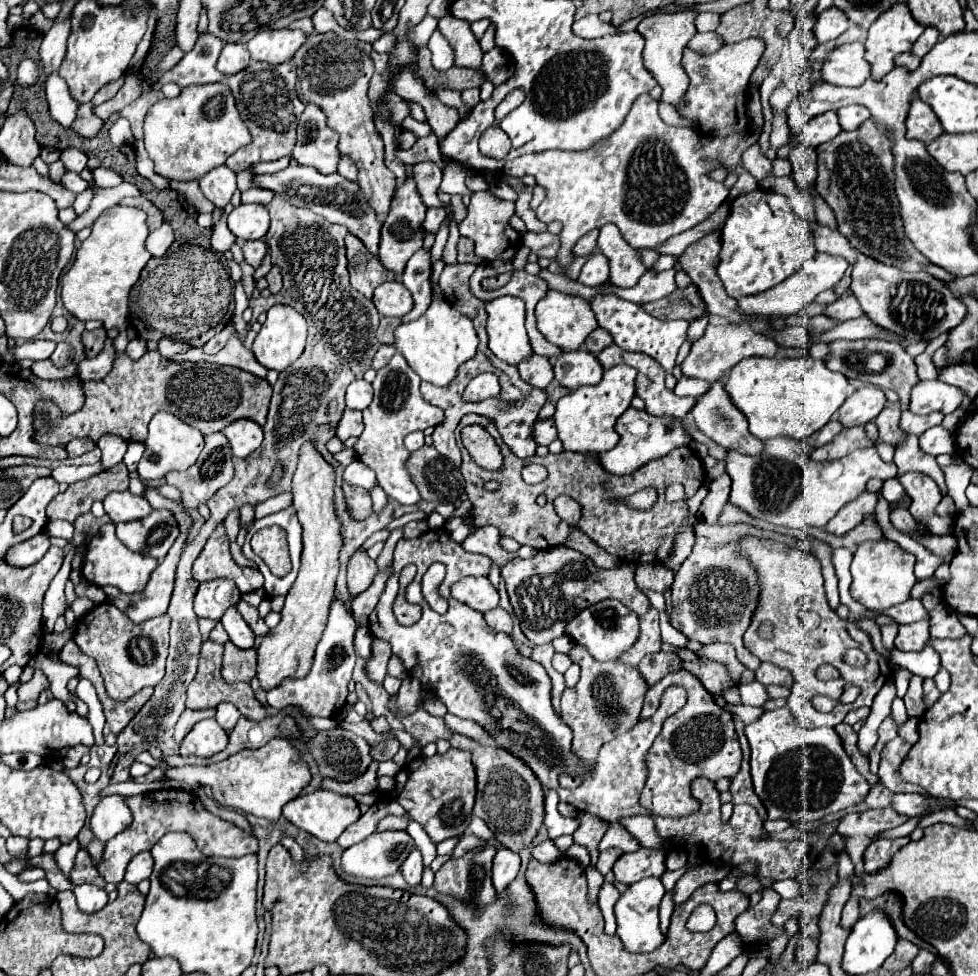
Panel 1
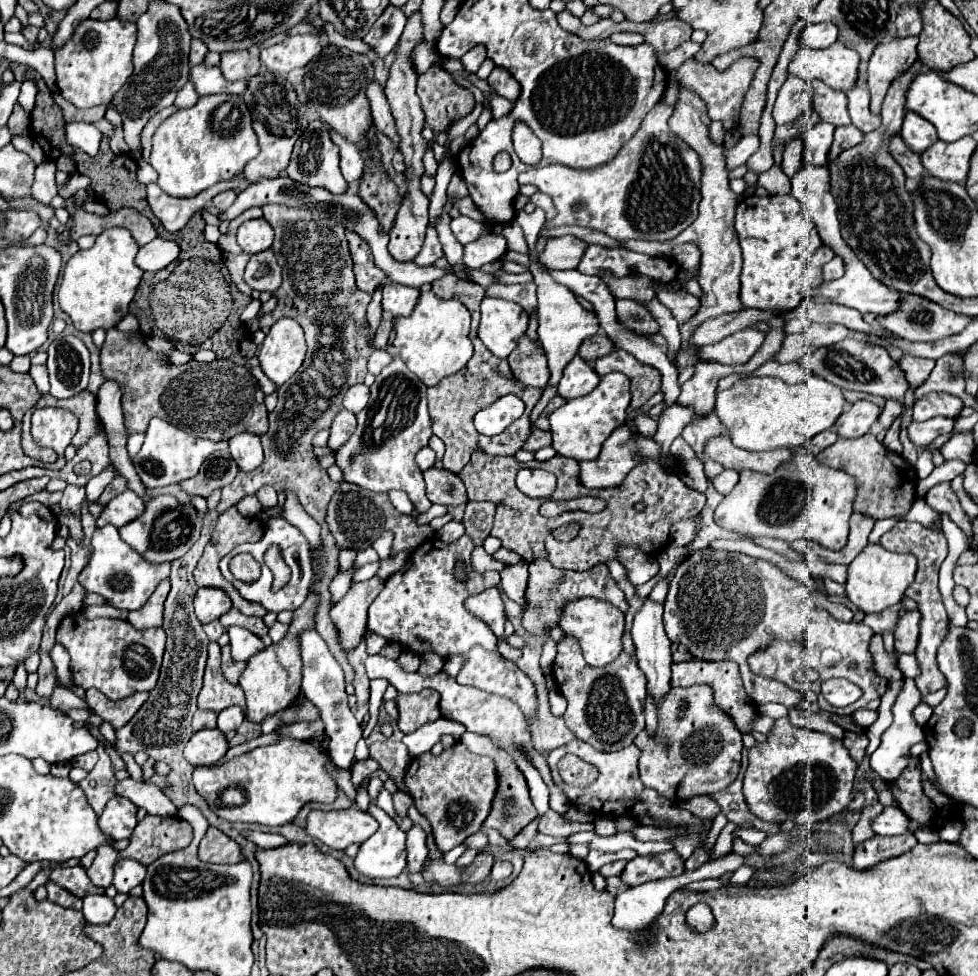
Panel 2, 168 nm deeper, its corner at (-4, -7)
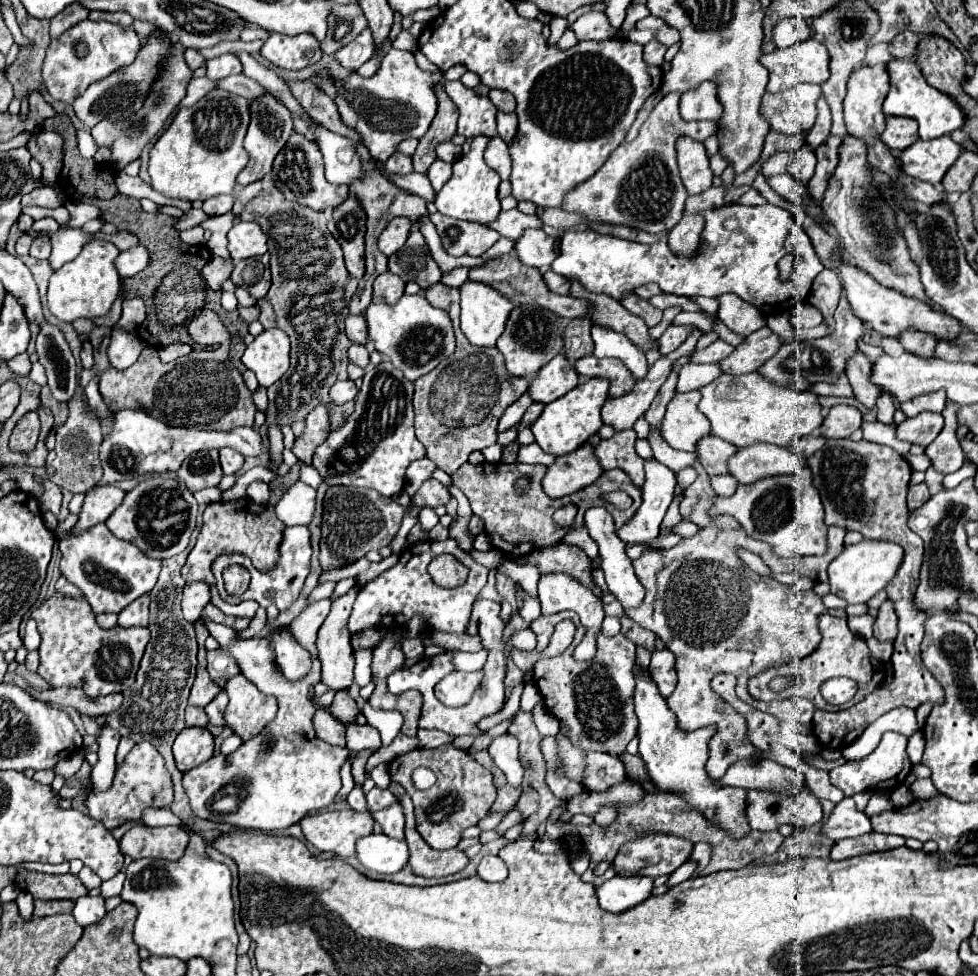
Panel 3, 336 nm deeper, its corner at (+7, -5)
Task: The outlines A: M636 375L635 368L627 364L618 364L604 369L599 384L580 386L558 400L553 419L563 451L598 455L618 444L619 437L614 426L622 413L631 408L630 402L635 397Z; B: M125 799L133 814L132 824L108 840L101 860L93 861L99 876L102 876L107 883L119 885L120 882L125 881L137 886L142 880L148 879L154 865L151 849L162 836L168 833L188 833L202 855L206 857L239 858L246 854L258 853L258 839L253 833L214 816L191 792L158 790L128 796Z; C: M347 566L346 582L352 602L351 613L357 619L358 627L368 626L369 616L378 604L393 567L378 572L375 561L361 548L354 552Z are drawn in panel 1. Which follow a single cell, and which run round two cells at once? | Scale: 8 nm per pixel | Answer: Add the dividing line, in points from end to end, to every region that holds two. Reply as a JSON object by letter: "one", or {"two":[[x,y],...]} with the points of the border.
{"A":"one","B":{"two":[[150,851],[140,851],[128,862],[125,866],[123,880]]},"C":{"two":[[378,572],[372,582],[351,599]]}}

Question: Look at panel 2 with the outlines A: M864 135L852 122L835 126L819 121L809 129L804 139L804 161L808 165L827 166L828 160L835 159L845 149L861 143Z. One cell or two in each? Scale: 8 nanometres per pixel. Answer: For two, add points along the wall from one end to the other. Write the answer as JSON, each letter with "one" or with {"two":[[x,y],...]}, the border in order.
{"A":{"two":[[835,126],[827,155],[829,159]]}}

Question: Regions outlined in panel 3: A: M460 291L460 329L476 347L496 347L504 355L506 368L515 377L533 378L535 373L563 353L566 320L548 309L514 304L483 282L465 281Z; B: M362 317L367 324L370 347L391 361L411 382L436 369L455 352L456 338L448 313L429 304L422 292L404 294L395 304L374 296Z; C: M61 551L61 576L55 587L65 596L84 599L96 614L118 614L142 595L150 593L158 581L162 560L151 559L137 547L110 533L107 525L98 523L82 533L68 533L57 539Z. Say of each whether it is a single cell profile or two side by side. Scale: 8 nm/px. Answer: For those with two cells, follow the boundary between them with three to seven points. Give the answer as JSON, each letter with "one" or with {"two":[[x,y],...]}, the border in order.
{"A":{"two":[[514,304],[507,314],[503,329],[495,341],[496,346]]},"B":"one","C":{"two":[[62,573],[73,584],[83,595]]}}

